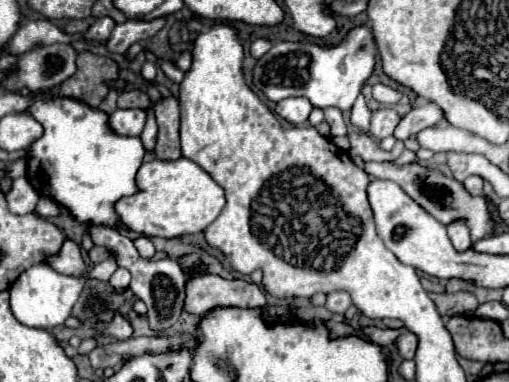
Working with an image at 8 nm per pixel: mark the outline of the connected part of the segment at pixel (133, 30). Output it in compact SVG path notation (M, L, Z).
M155 17L151 21L129 19L129 21L125 21L113 29L111 39L107 41L107 47L109 47L109 51L123 55L129 49L129 45L133 45L141 39L153 37L165 25L165 21L167 21L167 17Z

